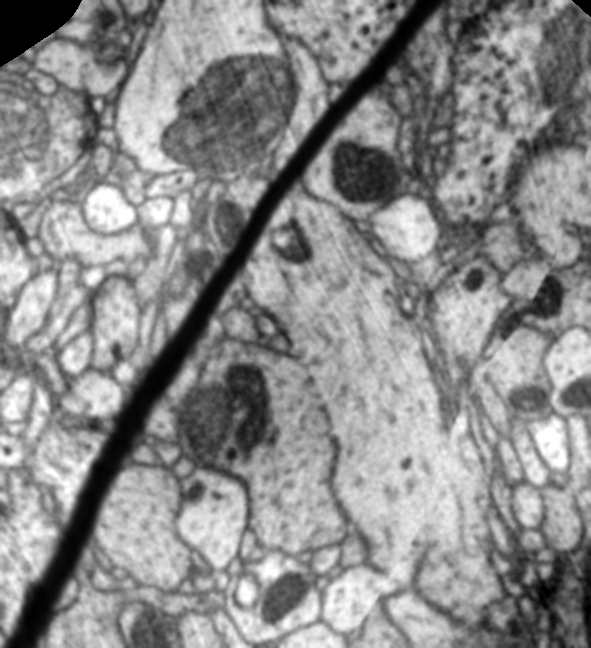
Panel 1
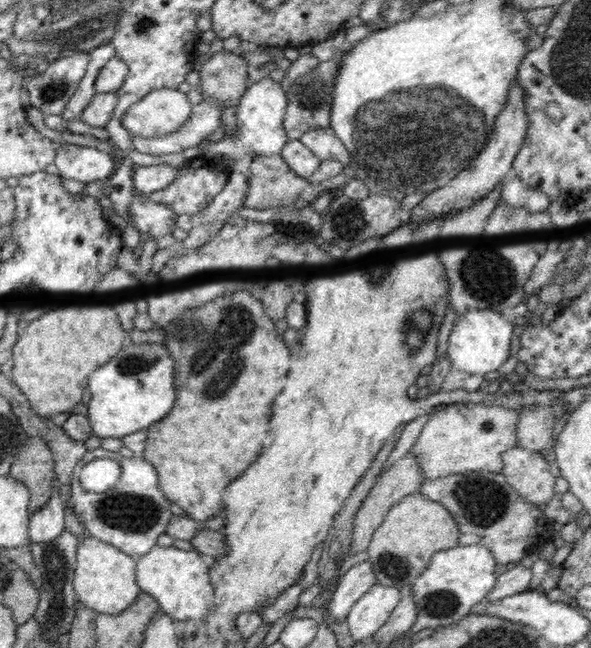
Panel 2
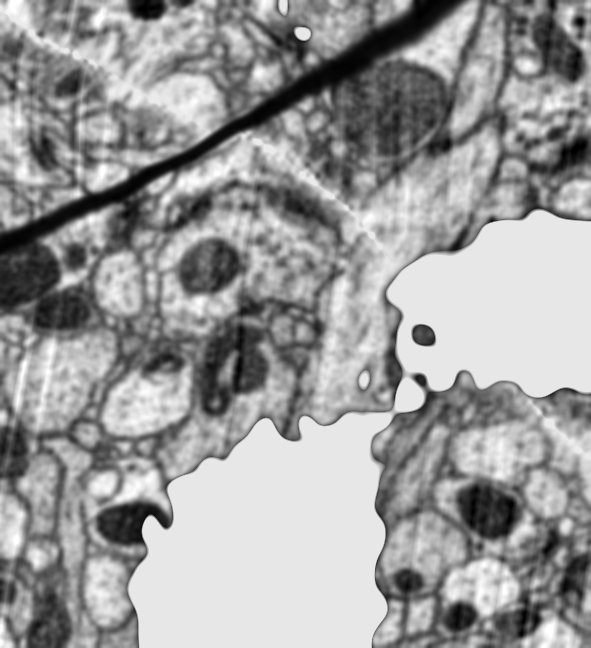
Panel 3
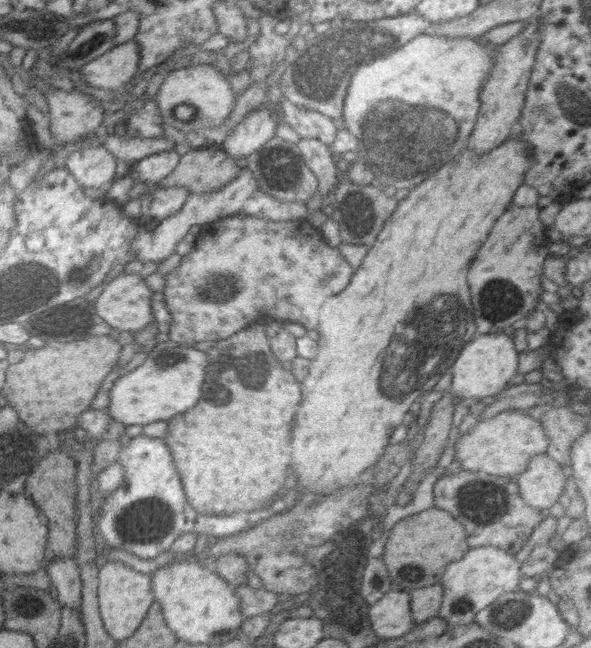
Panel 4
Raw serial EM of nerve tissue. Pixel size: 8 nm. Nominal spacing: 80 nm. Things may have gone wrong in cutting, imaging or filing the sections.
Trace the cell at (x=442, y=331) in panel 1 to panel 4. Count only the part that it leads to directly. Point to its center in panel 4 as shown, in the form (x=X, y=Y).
(x=505, y=444)

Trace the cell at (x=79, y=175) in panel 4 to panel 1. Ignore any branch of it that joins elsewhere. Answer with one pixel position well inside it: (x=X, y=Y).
(x=15, y=402)

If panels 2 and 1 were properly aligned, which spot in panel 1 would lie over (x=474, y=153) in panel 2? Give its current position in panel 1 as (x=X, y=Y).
(x=288, y=94)

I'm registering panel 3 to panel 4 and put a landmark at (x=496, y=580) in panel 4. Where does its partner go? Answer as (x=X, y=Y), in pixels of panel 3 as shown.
(x=502, y=592)

